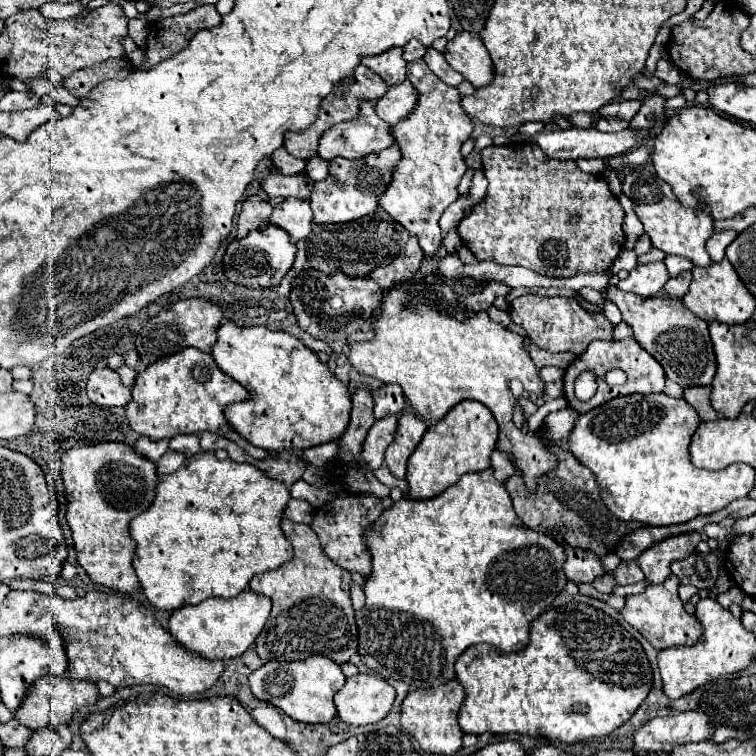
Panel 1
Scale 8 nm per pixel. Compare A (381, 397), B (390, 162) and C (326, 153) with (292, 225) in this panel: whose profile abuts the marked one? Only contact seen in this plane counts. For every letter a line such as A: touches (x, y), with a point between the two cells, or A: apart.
A: apart
B: touches (311, 210)
C: apart

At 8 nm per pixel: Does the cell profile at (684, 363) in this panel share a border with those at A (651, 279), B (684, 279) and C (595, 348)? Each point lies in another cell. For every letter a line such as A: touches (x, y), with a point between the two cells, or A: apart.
A: touches (636, 294)
B: touches (672, 296)
C: touches (651, 356)

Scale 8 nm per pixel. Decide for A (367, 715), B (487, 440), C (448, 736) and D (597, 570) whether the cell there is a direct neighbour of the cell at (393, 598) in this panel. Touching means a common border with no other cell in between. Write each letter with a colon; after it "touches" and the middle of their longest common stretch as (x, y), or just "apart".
A: touches (381, 677)
B: touches (447, 487)
C: touches (433, 687)
D: touches (565, 561)

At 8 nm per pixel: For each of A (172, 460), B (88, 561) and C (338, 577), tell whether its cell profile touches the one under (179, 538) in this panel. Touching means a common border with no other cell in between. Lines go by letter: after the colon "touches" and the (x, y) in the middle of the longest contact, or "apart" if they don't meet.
A: touches (176, 470)
B: touches (133, 538)
C: touches (282, 564)

